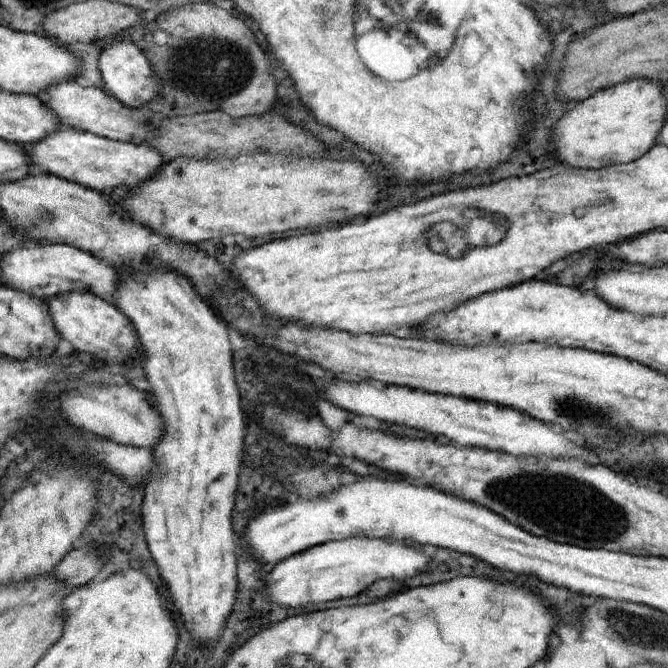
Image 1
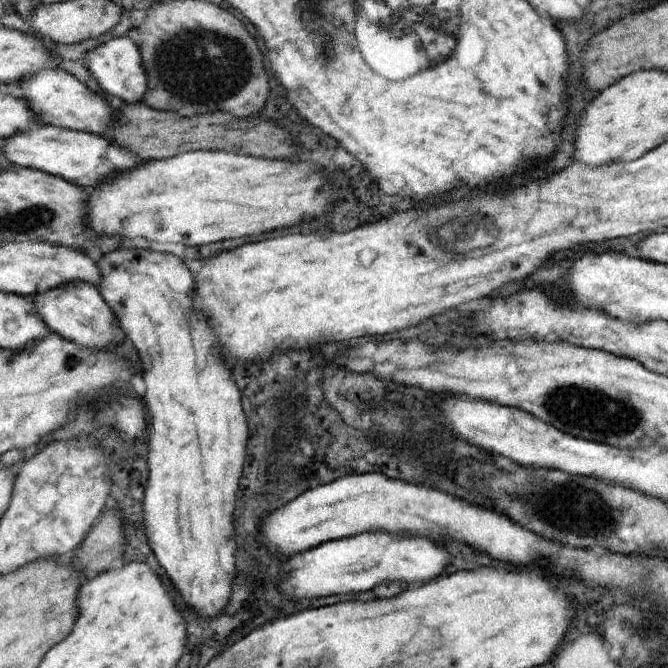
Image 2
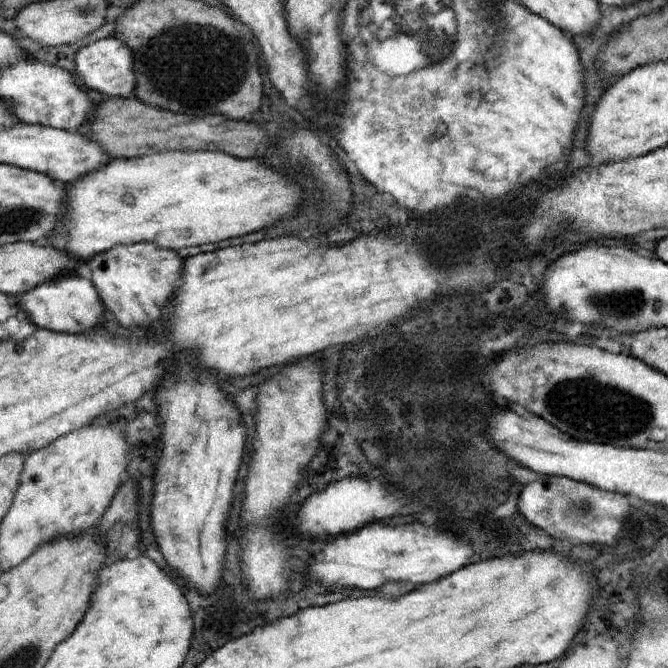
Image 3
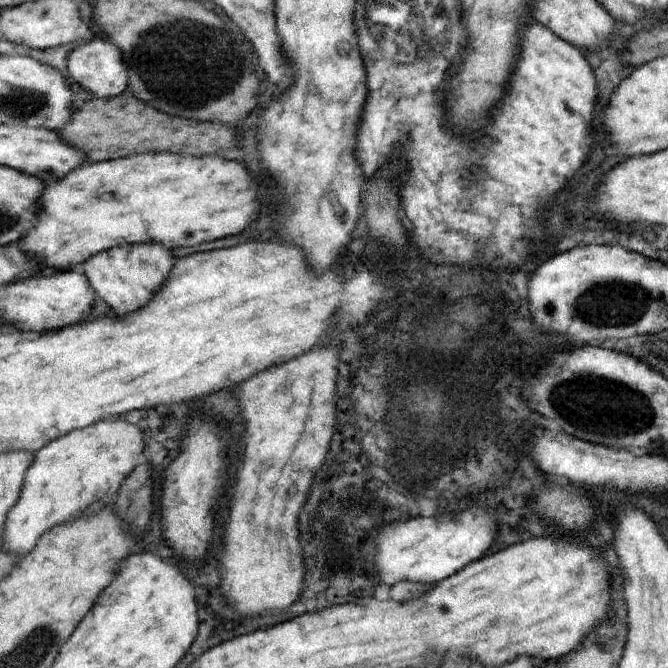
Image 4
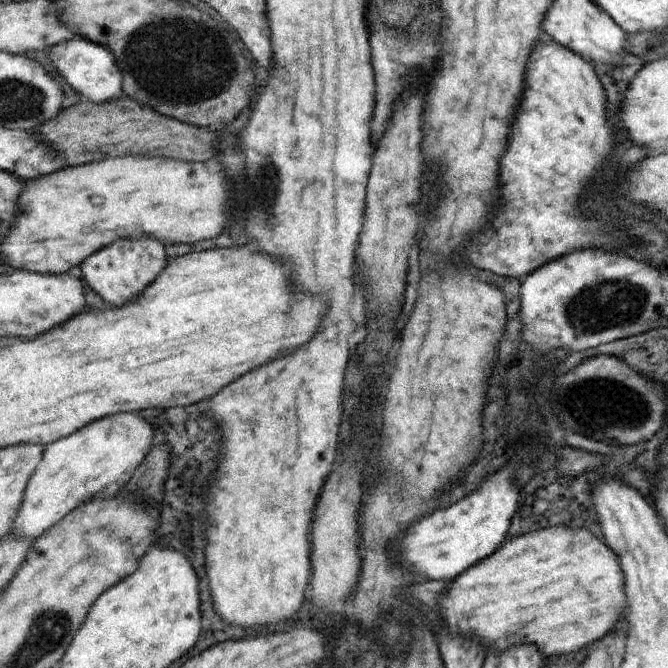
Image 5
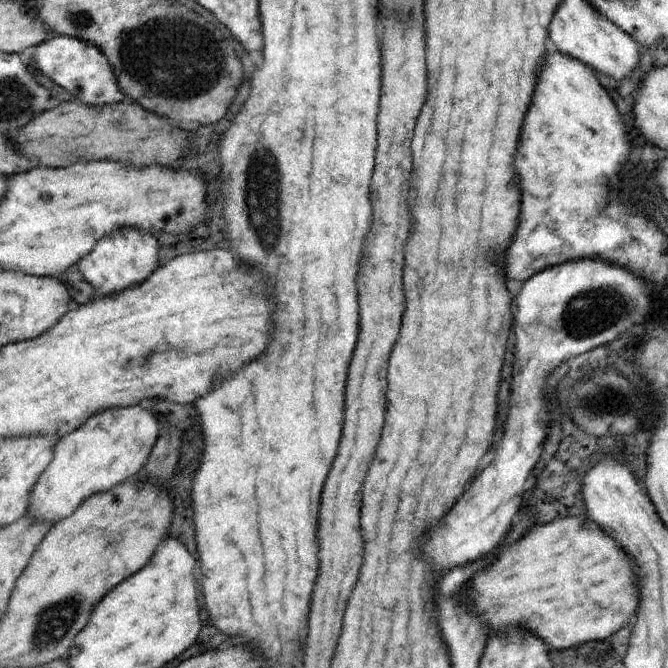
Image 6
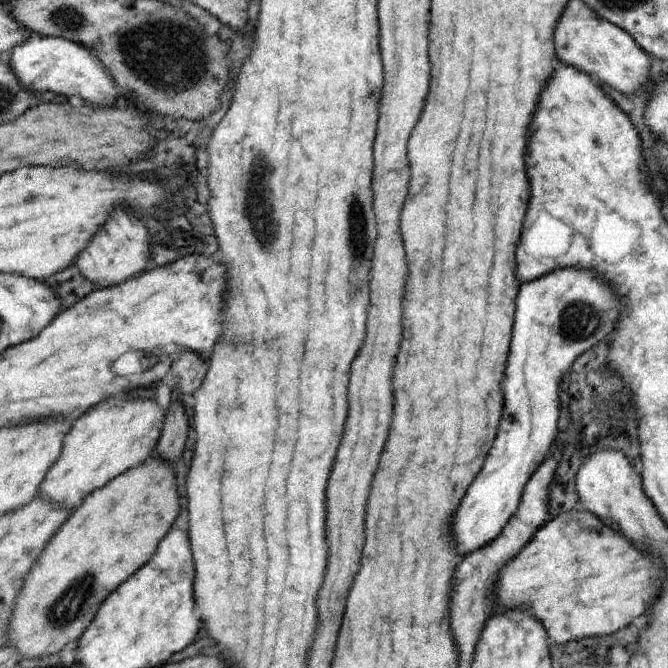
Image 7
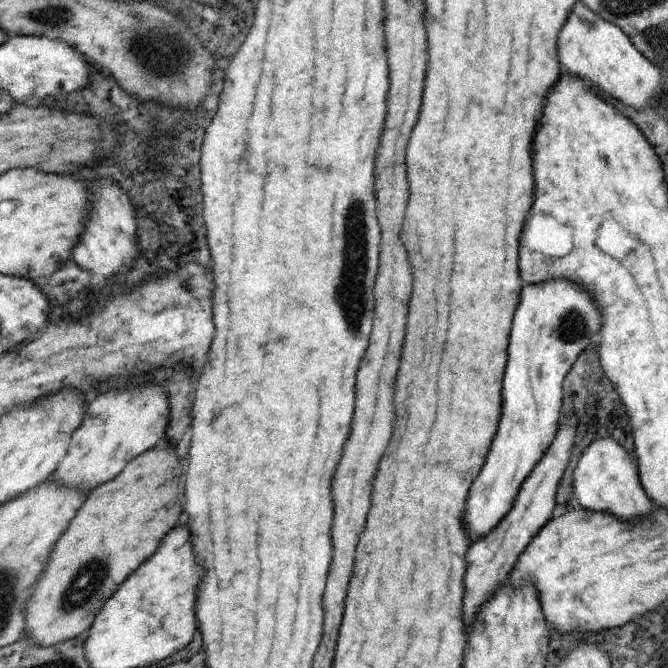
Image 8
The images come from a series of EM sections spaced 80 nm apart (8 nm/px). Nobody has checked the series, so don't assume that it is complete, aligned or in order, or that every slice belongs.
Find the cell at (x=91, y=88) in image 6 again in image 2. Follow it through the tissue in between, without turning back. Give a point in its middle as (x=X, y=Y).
(x=118, y=65)

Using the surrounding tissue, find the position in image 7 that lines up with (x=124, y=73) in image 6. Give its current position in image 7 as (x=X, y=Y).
(x=124, y=73)

